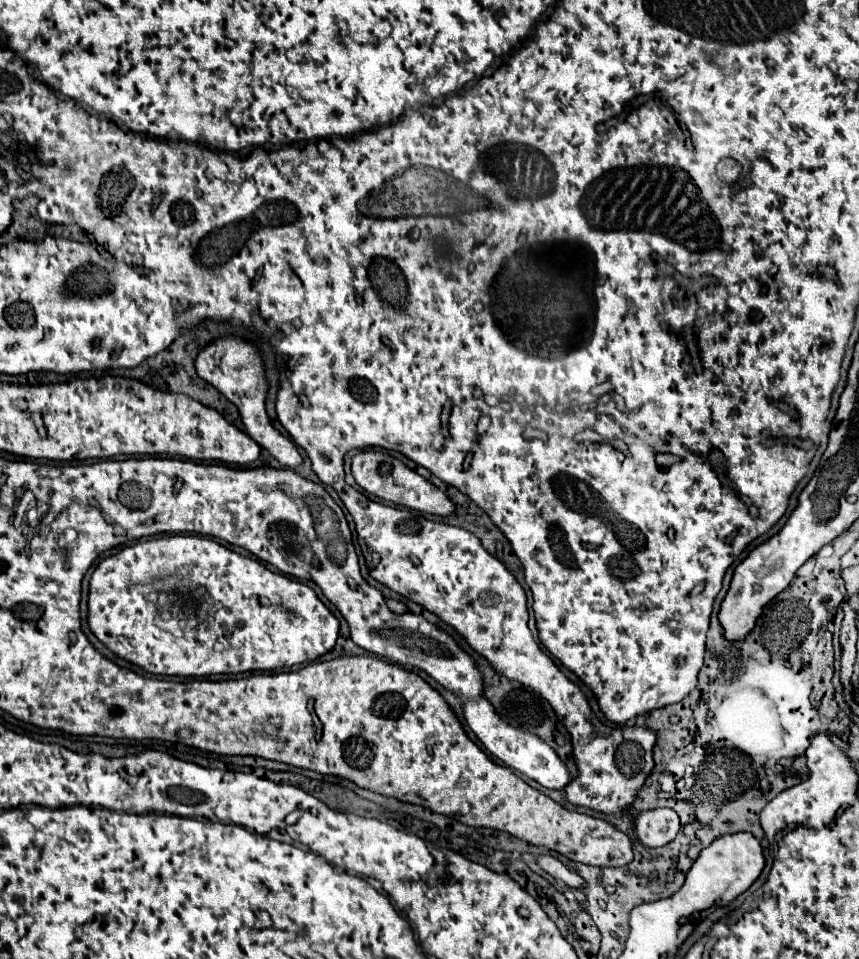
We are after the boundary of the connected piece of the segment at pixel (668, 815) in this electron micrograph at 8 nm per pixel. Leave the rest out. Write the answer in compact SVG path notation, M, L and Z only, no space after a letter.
M656 808L641 812L635 820L635 830L643 846L659 848L669 844L681 830L679 816L670 808Z

